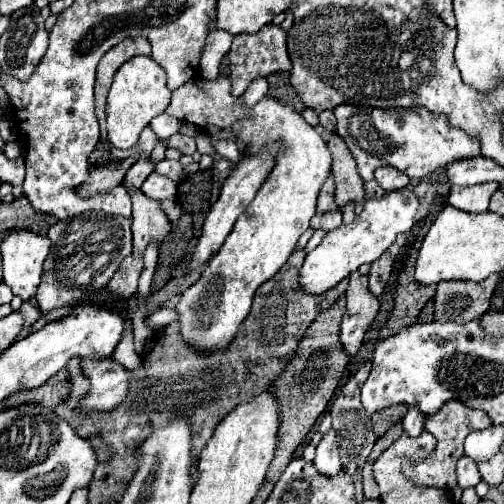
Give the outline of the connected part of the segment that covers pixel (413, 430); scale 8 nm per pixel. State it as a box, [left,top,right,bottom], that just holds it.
[402,405,424,437]

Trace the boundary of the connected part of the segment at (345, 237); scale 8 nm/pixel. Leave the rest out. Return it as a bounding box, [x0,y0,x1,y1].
[300,185,420,293]

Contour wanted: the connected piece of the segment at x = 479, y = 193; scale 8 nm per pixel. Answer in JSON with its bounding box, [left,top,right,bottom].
[448,181,500,213]

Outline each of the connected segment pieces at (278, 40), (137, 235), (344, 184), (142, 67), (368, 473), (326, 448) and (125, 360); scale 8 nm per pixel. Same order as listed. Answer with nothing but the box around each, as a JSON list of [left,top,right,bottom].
[[228,25,290,95],[126,187,170,253],[326,133,364,207],[106,57,170,149],[362,465,380,499],[314,429,342,479],[112,321,142,369]]

